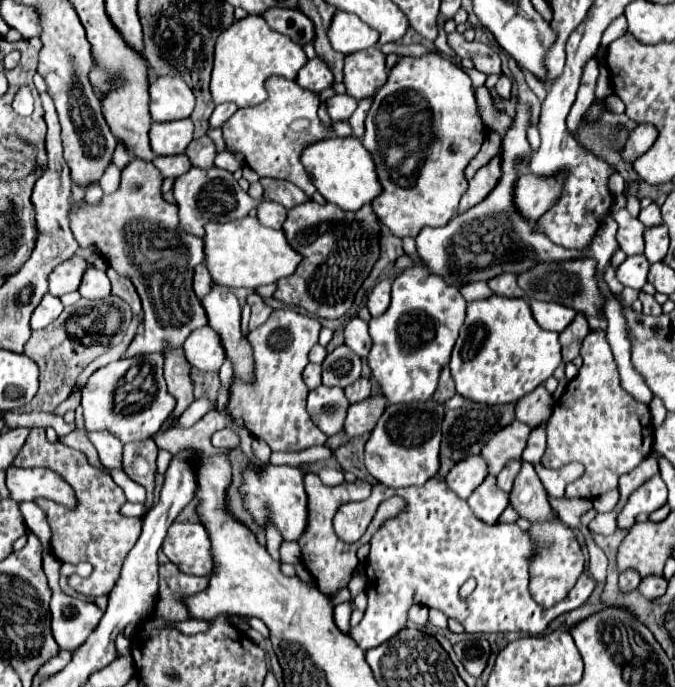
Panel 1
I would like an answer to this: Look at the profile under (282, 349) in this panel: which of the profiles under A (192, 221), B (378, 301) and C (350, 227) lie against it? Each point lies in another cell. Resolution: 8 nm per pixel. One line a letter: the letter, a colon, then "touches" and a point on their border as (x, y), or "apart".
A: apart
B: apart
C: touches (301, 311)

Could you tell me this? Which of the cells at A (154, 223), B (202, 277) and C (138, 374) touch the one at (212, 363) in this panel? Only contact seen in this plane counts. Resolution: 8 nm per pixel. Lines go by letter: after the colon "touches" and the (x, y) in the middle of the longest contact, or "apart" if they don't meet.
A: touches (192, 331)
B: apart
C: apart

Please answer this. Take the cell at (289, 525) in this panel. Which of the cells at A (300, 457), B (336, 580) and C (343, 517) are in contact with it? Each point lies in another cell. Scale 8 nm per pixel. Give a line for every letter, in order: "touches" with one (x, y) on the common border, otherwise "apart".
A: touches (284, 465)
B: touches (306, 507)
C: apart

